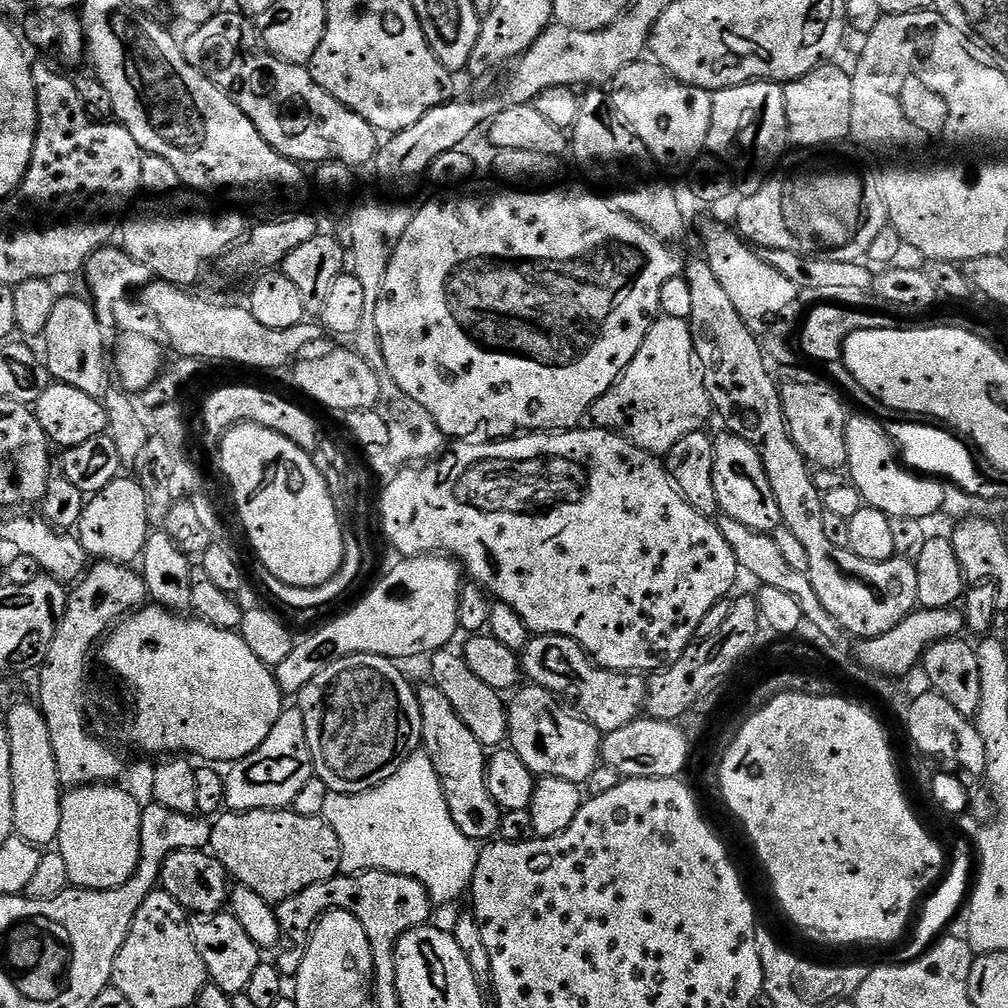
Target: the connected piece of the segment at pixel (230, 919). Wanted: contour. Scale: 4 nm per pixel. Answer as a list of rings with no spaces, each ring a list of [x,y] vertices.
[[[221,910],[208,915],[193,915],[190,923],[194,946],[198,946],[202,962],[206,962],[209,981],[231,997],[237,996],[239,992],[247,992],[250,978],[262,962],[262,949],[250,942],[250,934],[242,930],[242,922],[238,922],[231,911]]]

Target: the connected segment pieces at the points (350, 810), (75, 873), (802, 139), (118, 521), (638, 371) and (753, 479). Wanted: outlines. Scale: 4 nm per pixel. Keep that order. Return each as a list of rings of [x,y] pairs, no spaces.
[[[423,750],[416,751],[400,767],[398,774],[386,778],[386,782],[376,788],[349,796],[341,792],[329,792],[322,818],[338,834],[341,873],[393,872],[399,876],[409,876],[426,886],[428,896],[436,906],[458,899],[472,887],[477,845],[466,838],[466,834],[462,834],[458,826],[454,826],[454,818],[450,818],[438,774]]]
[[[82,784],[60,797],[62,826],[56,844],[66,858],[69,885],[105,892],[120,888],[136,872],[140,861],[142,822],[139,804],[124,788],[111,784]]]
[[[825,62],[796,80],[783,85],[788,119],[788,138],[800,150],[820,150],[825,146],[836,146],[839,140],[848,140],[850,130],[850,106],[852,105],[851,75],[836,65]]]
[[[127,474],[119,475],[84,505],[78,525],[78,539],[93,561],[131,565],[132,560],[139,561],[143,557],[150,535],[150,496],[140,485],[139,479],[131,478]]]
[[[665,315],[653,319],[634,362],[630,362],[613,388],[590,409],[590,420],[595,427],[619,432],[634,446],[657,458],[667,457],[668,451],[682,442],[686,434],[701,431],[713,416],[704,375],[696,362],[689,321]]]
[[[717,435],[714,440],[714,490],[718,494],[720,512],[734,518],[734,522],[742,522],[742,526],[750,526],[750,530],[775,533],[782,524],[778,501],[774,499],[774,490],[770,490],[770,478],[766,478],[758,450],[754,450],[754,446],[742,438],[723,435]]]

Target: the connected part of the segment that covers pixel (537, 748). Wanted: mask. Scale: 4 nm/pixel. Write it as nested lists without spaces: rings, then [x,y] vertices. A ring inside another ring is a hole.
[[[535,686],[527,687],[521,687],[512,697],[517,696],[508,704],[508,740],[512,751],[518,754],[518,758],[522,758],[522,762],[526,762],[528,769],[537,778],[553,776],[569,780],[571,784],[583,785],[590,778],[590,774],[594,774],[594,770],[602,763],[601,732],[575,711],[567,712],[560,705],[561,701],[558,697],[550,690]]]

